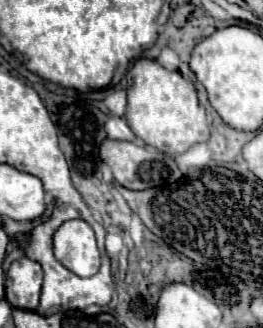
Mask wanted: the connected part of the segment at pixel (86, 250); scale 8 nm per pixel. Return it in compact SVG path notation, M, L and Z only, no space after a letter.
M85 220L63 222L59 232L55 232L53 252L55 258L77 276L93 276L101 264L93 228Z

